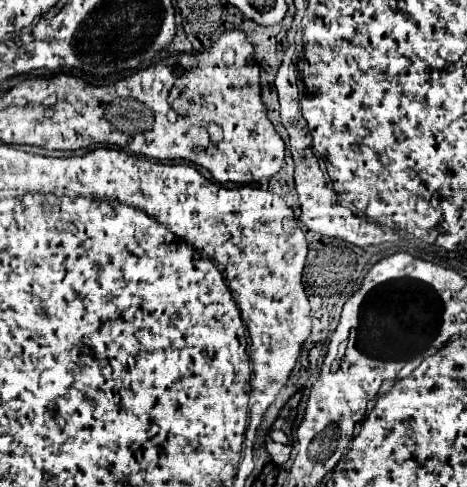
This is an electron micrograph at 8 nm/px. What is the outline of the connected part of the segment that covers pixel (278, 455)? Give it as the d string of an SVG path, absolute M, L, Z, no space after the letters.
M265 442L265 448L271 456L271 460L277 464L277 466L283 466L287 460L289 460L289 454L291 454L291 446L283 446L283 444L277 444L277 442Z

